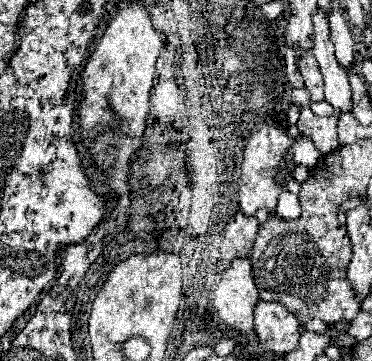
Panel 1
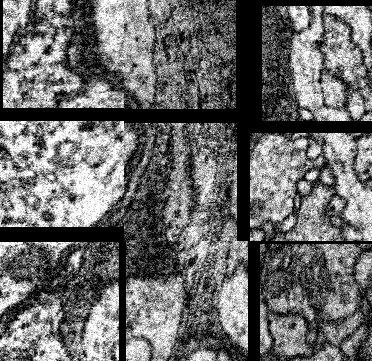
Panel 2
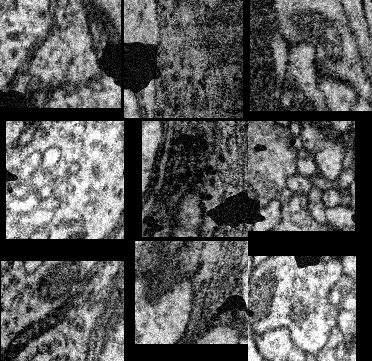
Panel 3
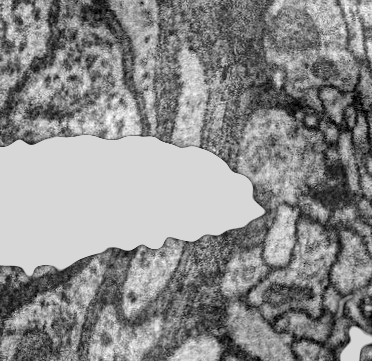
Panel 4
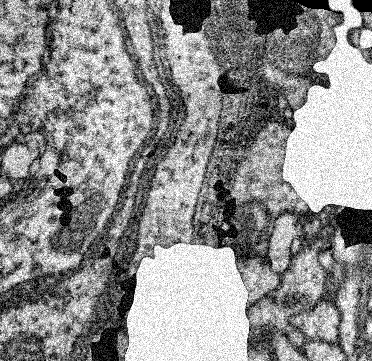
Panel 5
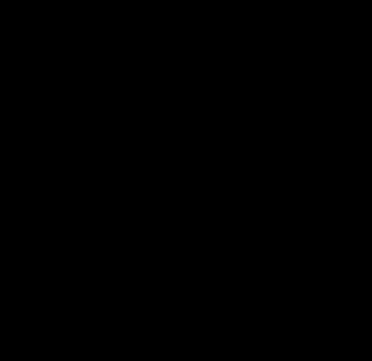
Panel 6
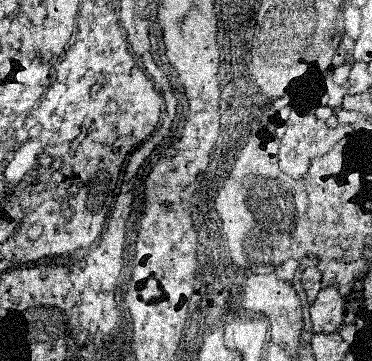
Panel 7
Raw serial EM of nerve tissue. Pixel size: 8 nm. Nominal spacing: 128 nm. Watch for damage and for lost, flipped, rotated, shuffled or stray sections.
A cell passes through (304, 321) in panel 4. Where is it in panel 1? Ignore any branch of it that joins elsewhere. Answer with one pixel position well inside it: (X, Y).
(278, 330)

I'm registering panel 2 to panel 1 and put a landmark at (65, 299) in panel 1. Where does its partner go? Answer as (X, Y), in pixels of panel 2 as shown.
(53, 303)

